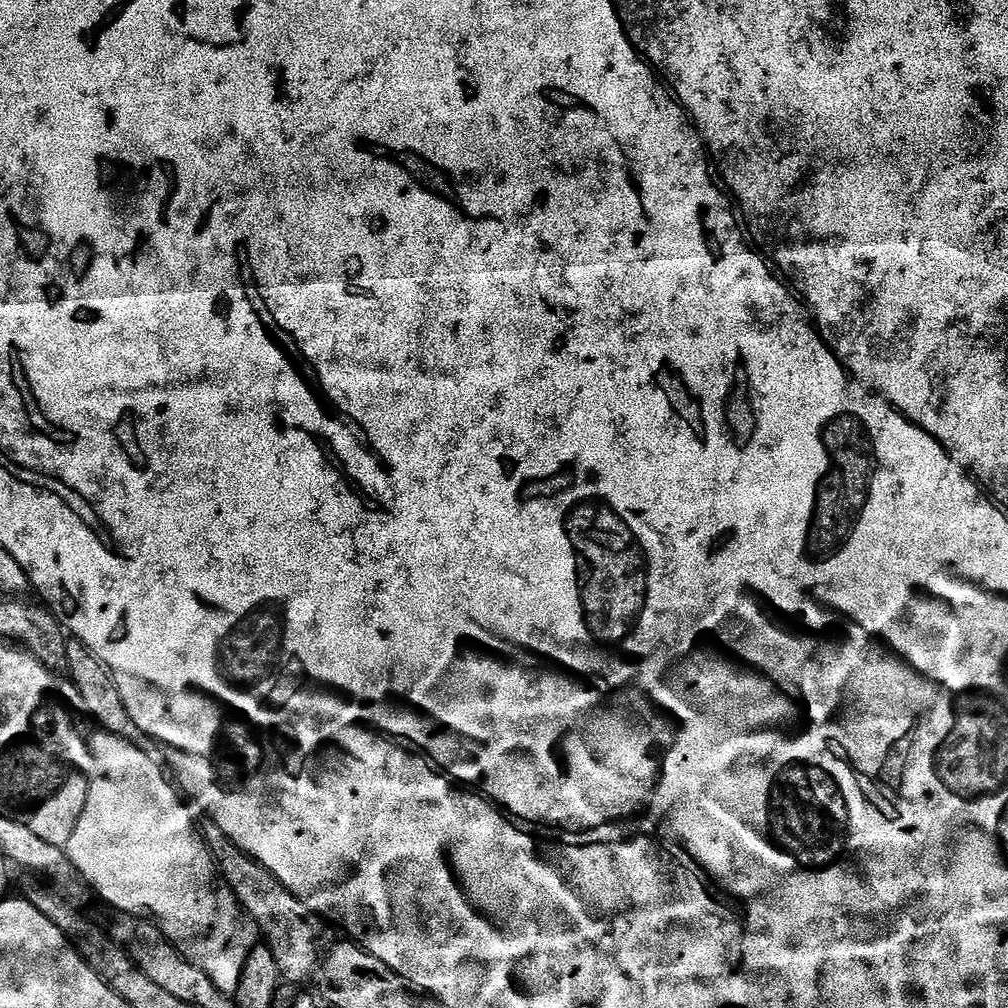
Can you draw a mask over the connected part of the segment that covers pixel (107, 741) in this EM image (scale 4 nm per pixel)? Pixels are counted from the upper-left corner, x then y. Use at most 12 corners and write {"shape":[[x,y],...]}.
{"shape":[[91,733],[66,849],[235,994],[258,944],[177,785]]}

